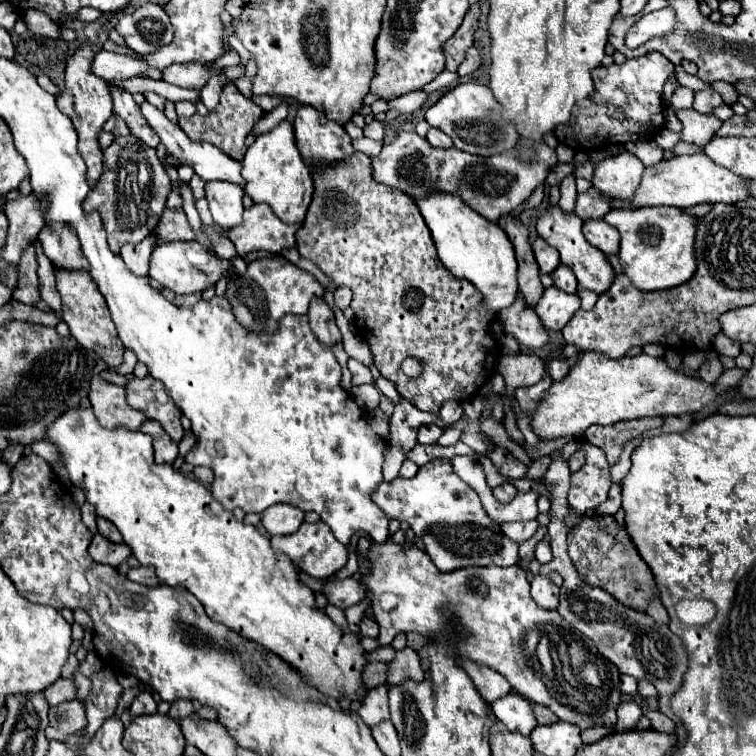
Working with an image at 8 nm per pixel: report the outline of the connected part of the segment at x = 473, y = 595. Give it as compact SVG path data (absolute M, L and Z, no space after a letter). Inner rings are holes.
M390 539L384 545L372 543L368 557L372 559L372 573L366 577L366 587L372 593L372 611L380 625L378 645L390 647L392 639L402 631L416 631L424 637L436 637L444 631L444 621L440 619L440 605L452 605L460 623L464 623L466 639L460 643L460 655L464 659L472 659L484 665L490 665L498 673L502 673L510 685L530 703L538 703L548 707L558 719L566 723L578 725L582 731L588 727L614 727L618 721L618 707L622 703L620 689L620 671L600 655L598 647L586 635L580 635L576 627L560 617L558 611L542 609L530 595L530 583L520 565L510 567L464 567L458 571L444 573L440 571L432 559L428 559L426 551L418 547L410 547L402 551L402 545L392 543ZM540 625L556 625L556 629L540 629ZM540 635L546 635L550 641L550 657L552 657L552 673L546 673L540 665L536 647L532 653L526 651L526 641L538 641Z

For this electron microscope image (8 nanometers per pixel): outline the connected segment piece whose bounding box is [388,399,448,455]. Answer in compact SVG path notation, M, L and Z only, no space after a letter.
M402 399L396 405L394 415L390 417L390 437L388 437L388 441L392 443L392 447L400 447L400 451L404 455L408 455L412 451L412 447L416 445L418 427L422 427L426 423L435 423L442 429L448 427L439 415L424 413L424 411L416 409L412 403Z

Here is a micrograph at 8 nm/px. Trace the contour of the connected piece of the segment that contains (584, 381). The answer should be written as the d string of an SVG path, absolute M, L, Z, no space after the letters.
M588 351L586 355L580 353L580 359L570 373L562 381L552 383L552 387L544 393L544 403L540 403L540 409L532 419L536 425L532 427L540 439L580 439L590 425L698 413L722 395L724 393L720 393L714 383L704 383L700 377L676 371L668 367L664 359L656 359L646 353L624 359L608 359Z

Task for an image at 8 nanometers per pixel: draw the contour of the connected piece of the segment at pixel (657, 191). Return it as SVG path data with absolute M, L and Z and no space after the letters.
M706 153L680 155L672 159L664 159L654 167L646 167L642 175L642 185L632 203L622 203L612 199L612 207L644 207L644 205L672 205L672 207L694 207L700 203L728 203L736 205L740 201L750 199L748 189L750 179L740 179L740 175L732 175L726 167L718 167L708 159Z

